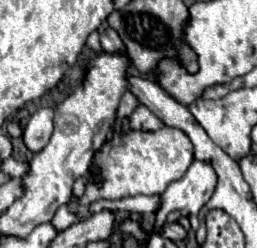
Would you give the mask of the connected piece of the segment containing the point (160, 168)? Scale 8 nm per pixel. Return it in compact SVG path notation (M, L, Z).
M164 126L156 132L128 132L128 134L116 134L112 142L106 142L94 160L102 174L92 176L92 180L86 186L86 194L78 202L70 202L64 208L58 208L58 212L52 218L52 226L62 232L70 228L76 220L88 218L88 204L98 198L118 200L124 196L136 196L136 194L162 194L170 182L180 180L184 172L194 162L194 148L188 136L178 130Z

